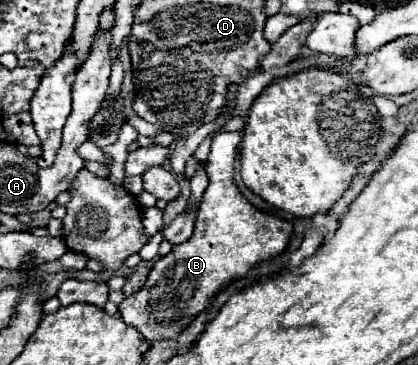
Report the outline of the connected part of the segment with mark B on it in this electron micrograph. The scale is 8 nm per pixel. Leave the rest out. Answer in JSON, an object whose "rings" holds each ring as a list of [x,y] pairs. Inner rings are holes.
{"rings":[[[220,132],[218,136],[214,136],[212,150],[210,150],[208,164],[206,164],[210,184],[200,200],[192,238],[186,240],[184,244],[174,246],[170,254],[166,254],[158,262],[154,262],[144,288],[134,292],[132,296],[128,296],[118,306],[122,320],[128,322],[130,326],[138,328],[138,332],[148,342],[162,340],[162,338],[176,338],[182,330],[186,330],[186,326],[210,304],[210,300],[224,286],[228,286],[232,280],[244,276],[244,274],[248,274],[260,262],[282,254],[292,236],[292,224],[288,220],[282,220],[274,214],[266,214],[266,212],[258,210],[238,190],[238,186],[234,182],[234,160],[236,160],[236,148],[238,148],[240,140],[242,140],[242,132]]]}

